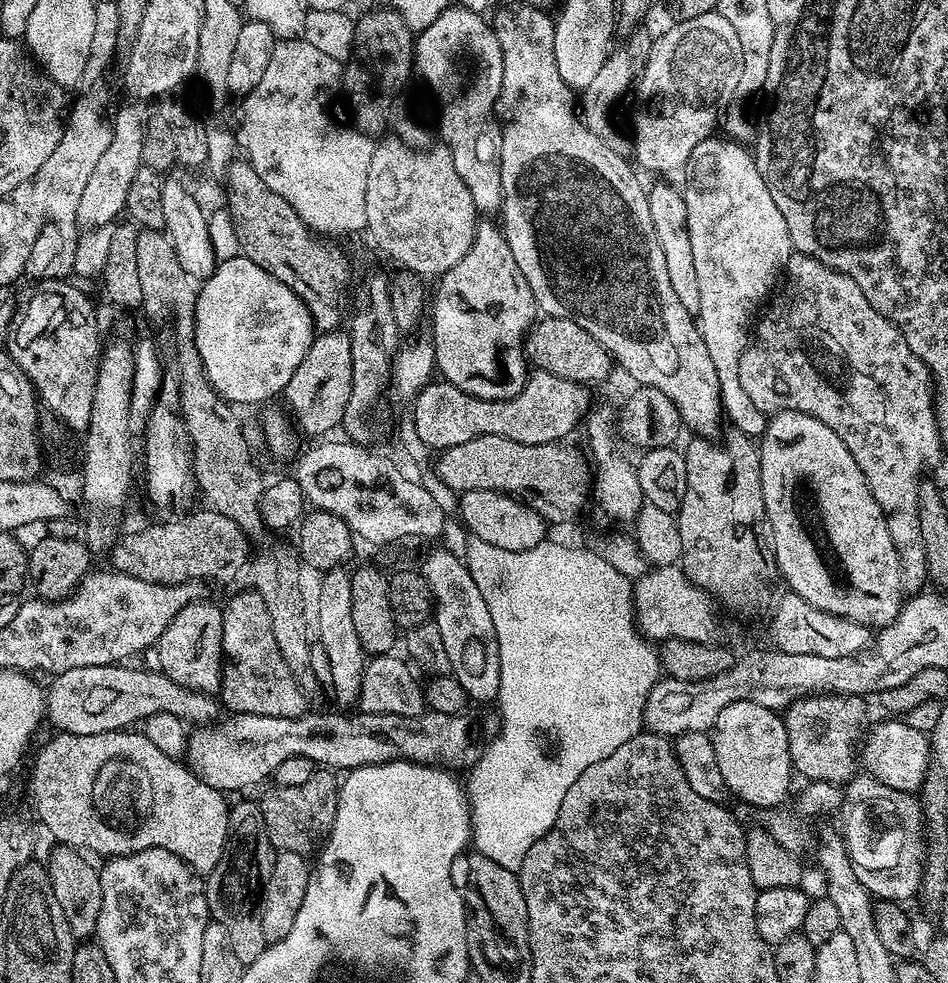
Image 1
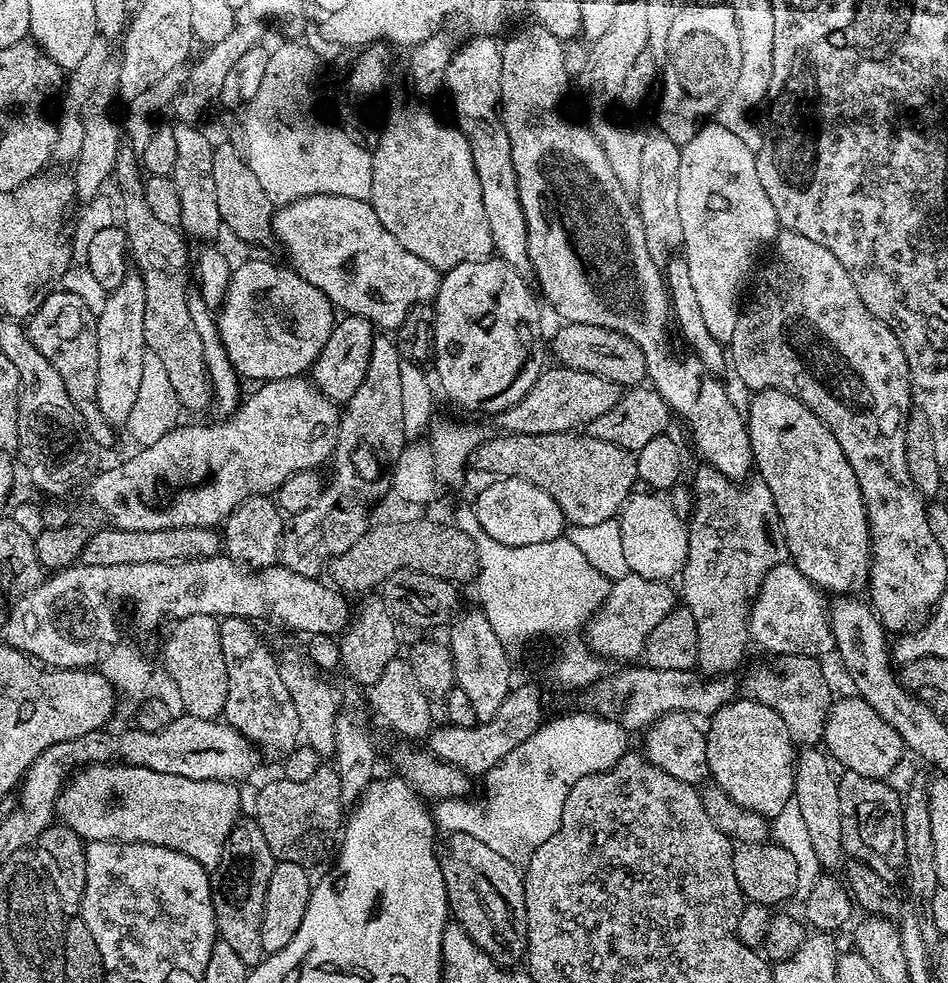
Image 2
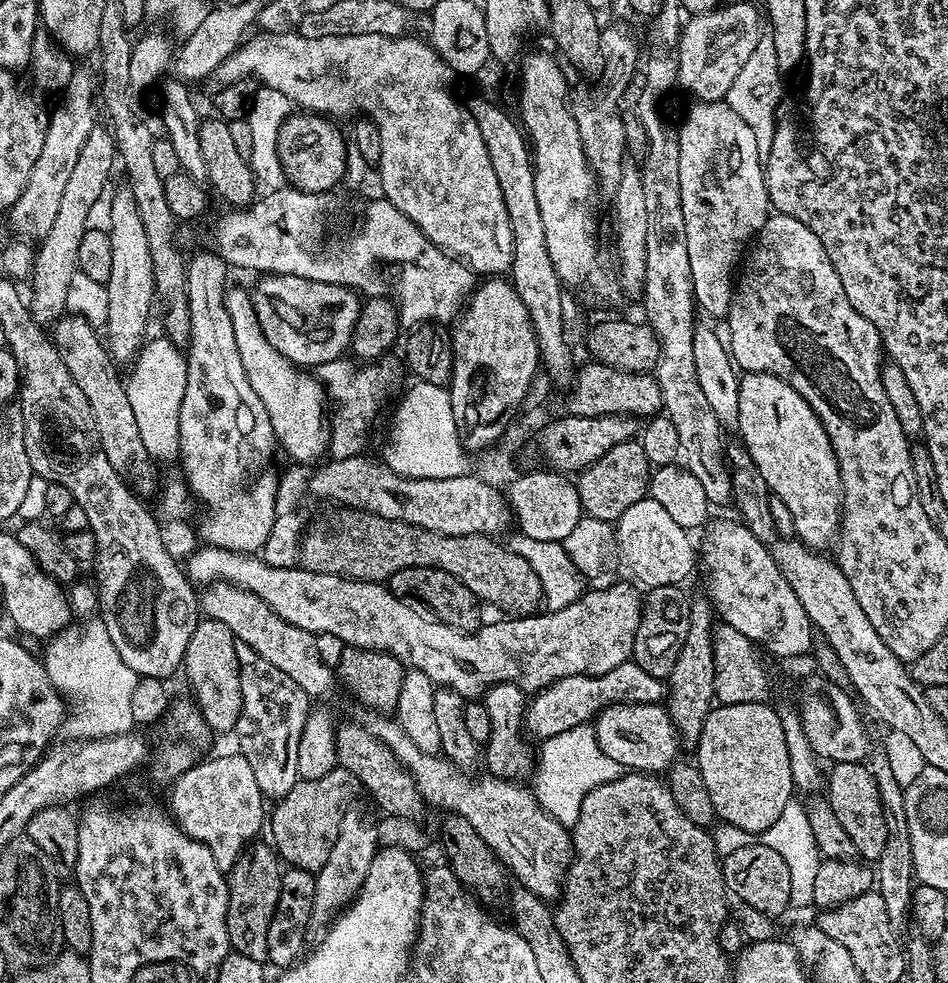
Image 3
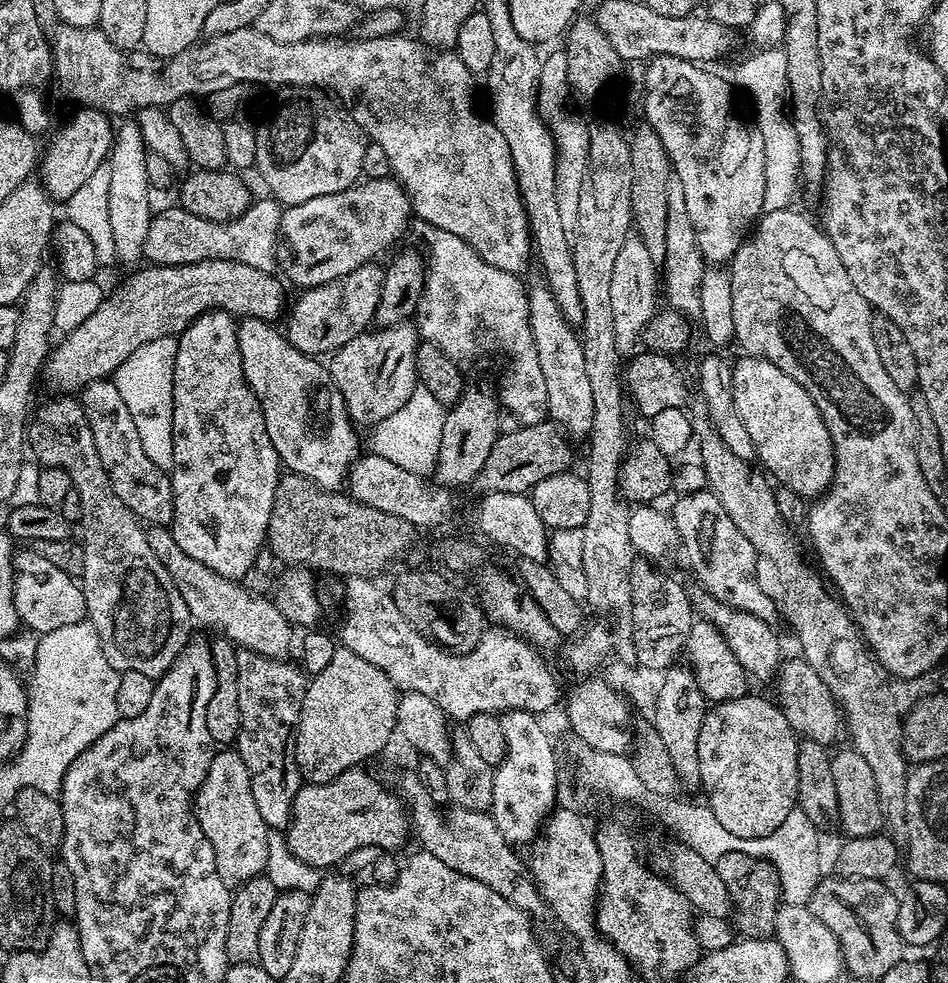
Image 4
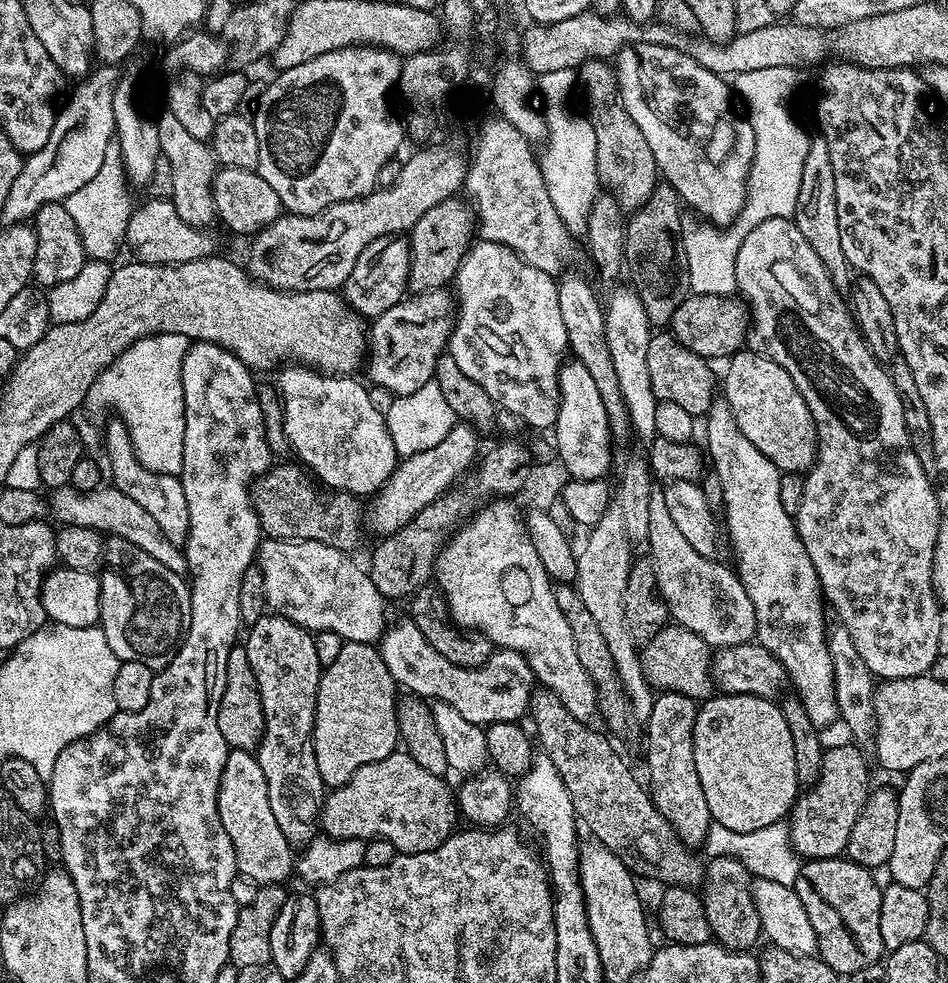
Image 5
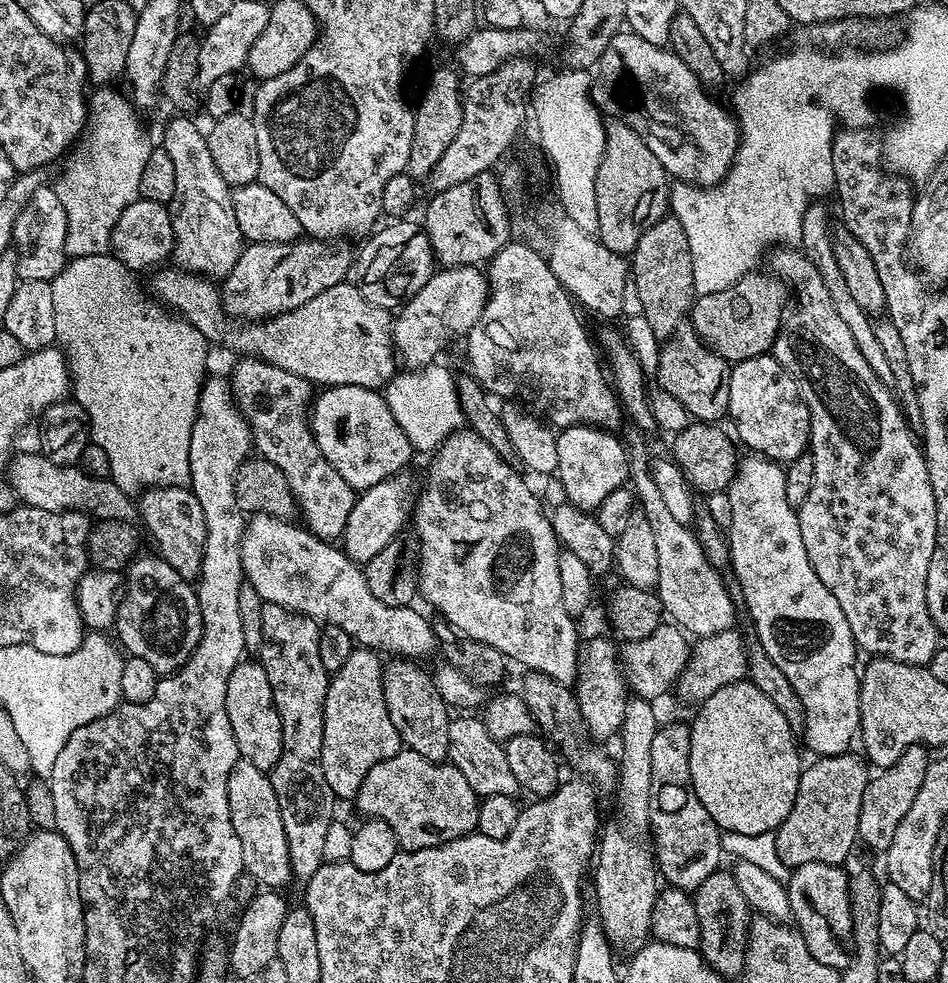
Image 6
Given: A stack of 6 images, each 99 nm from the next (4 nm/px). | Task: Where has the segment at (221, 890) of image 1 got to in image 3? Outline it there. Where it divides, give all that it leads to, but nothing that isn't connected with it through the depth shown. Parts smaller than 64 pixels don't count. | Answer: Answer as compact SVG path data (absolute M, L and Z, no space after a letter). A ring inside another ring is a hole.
M253 842L240 853L239 858L228 873L228 909L226 910L226 930L231 951L246 954L254 962L264 964L268 958L266 933L270 930L270 918L278 906L280 893L281 861L267 843Z

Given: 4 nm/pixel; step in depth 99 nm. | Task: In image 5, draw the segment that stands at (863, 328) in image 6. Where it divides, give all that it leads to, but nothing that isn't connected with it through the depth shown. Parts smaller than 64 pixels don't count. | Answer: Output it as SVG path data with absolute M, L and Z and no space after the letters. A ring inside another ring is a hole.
M816 134L809 139L806 163L802 165L802 182L798 186L798 202L794 217L802 238L810 242L814 254L822 258L822 266L830 274L837 288L847 289L850 265L846 254L842 254L842 230L838 230L838 202L834 198L834 166L830 162L830 146L823 135Z

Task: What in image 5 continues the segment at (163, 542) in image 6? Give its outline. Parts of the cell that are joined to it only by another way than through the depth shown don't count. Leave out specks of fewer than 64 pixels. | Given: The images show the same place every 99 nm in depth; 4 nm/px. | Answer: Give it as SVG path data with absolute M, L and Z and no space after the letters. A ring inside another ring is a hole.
M112 418L104 428L104 452L109 456L108 464L112 467L111 487L122 490L122 494L128 495L133 502L138 502L142 510L147 510L154 522L158 522L162 534L170 538L170 542L183 545L190 530L190 510L186 506L186 494L182 491L179 476L146 470L142 462L138 462L134 446L128 437L128 428L119 418Z

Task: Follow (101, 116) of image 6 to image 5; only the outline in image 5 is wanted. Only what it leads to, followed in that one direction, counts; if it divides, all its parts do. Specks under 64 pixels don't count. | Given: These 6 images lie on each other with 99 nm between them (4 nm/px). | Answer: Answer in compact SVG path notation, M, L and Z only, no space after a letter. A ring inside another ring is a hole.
M115 142L106 150L106 158L102 162L102 170L82 186L82 190L74 190L70 198L62 201L64 209L74 218L74 226L78 226L78 238L82 238L84 254L88 260L112 262L116 251L122 248L128 234L128 223L134 211L134 203L128 197L130 185L124 173L124 163L120 147Z

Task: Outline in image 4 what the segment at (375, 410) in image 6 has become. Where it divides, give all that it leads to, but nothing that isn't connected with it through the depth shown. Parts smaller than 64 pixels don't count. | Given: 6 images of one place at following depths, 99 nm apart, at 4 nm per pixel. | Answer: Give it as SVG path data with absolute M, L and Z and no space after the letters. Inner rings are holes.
M250 316L241 319L236 329L244 377L260 404L270 442L274 442L280 463L289 473L308 476L323 488L339 489L347 481L349 470L362 452L348 407L339 391L322 393L320 432L312 432L312 391L329 387L329 369L325 365L323 368L319 359L299 352L281 329L279 332L272 327L276 326Z

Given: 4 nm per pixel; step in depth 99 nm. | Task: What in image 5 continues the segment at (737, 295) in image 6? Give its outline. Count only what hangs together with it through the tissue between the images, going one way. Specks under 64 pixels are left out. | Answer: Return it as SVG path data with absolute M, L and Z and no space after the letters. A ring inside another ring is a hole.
M688 294L685 295L682 306L674 310L674 318L670 322L670 335L694 354L705 358L727 358L741 351L745 347L744 339L749 339L748 309L740 298Z

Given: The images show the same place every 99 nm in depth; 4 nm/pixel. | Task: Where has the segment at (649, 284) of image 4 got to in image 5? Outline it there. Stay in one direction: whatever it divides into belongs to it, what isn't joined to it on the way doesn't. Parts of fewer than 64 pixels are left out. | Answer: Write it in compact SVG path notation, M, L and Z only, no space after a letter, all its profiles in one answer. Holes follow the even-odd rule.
M625 286L616 288L609 294L603 305L606 344L609 347L611 361L614 362L618 383L629 411L629 422L637 433L655 433L654 410L658 403L654 390L650 386L650 366L648 351L652 341L654 326L646 318L646 310L642 306L642 298L638 298L635 288Z

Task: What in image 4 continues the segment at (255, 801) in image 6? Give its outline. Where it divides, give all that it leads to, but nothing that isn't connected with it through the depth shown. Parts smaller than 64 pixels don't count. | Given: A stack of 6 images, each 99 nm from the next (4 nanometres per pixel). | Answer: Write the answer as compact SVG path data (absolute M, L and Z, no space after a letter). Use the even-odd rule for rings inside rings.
M220 750L213 755L210 770L196 792L194 811L214 846L219 874L228 885L245 884L265 871L270 829L262 818L262 810L258 810L258 802L254 802L252 779L239 751Z

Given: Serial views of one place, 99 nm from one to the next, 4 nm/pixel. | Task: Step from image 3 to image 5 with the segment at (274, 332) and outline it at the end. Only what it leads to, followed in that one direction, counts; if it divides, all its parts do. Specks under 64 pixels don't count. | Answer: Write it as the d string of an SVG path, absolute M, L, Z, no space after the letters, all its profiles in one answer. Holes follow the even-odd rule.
M403 235L370 242L370 246L358 254L358 262L354 262L350 278L346 278L342 289L344 303L361 318L380 316L390 310L390 306L405 299L411 265L408 241Z

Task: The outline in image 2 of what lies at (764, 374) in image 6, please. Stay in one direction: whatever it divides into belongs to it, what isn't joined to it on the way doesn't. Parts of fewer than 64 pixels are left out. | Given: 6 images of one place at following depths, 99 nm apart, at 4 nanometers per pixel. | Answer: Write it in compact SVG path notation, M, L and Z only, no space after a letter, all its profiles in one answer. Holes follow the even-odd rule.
M768 388L751 397L752 405L746 408L746 423L755 471L772 491L774 506L784 529L791 563L817 589L832 594L860 594L868 586L868 568L872 565L872 539L868 536L868 511L838 438L796 396L777 388Z

